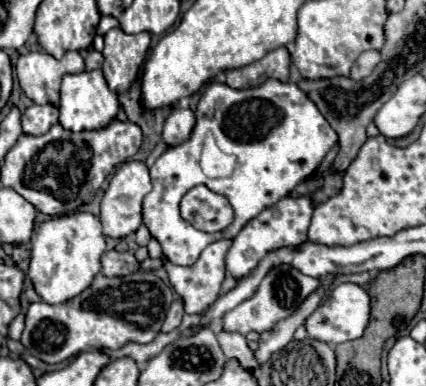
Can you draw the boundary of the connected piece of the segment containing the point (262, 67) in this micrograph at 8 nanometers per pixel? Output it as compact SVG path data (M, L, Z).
M278 47L264 55L260 61L254 61L240 69L226 71L226 85L234 89L252 89L268 79L288 81L288 77L290 77L290 53L286 51L286 47Z

